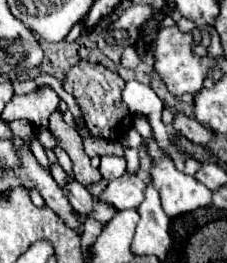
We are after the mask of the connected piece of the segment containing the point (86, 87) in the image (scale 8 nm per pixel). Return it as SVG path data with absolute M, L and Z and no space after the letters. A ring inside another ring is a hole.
M78 62L64 80L64 90L68 94L72 94L82 110L82 118L86 122L86 126L90 128L90 132L98 138L114 138L120 140L126 130L132 126L132 114L128 112L126 104L122 102L122 88L124 88L124 80L116 74L110 72L108 68L104 68L102 64L90 64L90 62ZM126 120L128 120L128 128L126 128Z

